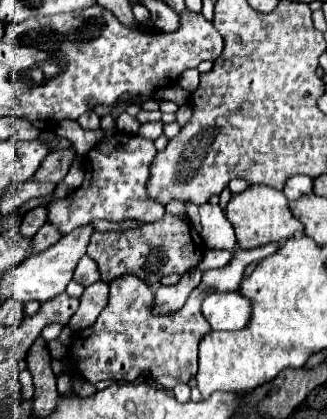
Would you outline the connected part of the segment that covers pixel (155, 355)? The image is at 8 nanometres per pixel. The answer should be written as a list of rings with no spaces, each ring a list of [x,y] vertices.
[[[271,242],[253,250],[235,248],[231,262],[225,268],[203,272],[201,284],[191,292],[185,306],[169,316],[151,314],[153,292],[149,284],[143,284],[143,280],[131,274],[119,276],[117,280],[109,284],[111,286],[109,304],[99,314],[97,322],[91,328],[85,328],[73,334],[69,352],[75,356],[77,372],[91,384],[97,384],[101,380],[135,382],[143,370],[149,370],[151,380],[163,386],[165,390],[171,390],[179,382],[189,382],[197,370],[199,340],[211,330],[211,326],[207,326],[207,320],[201,314],[203,298],[211,292],[211,288],[213,290],[221,288],[221,292],[237,290],[241,284],[245,266],[251,264],[253,260],[259,262],[271,256],[277,248],[279,248],[279,242]]]

